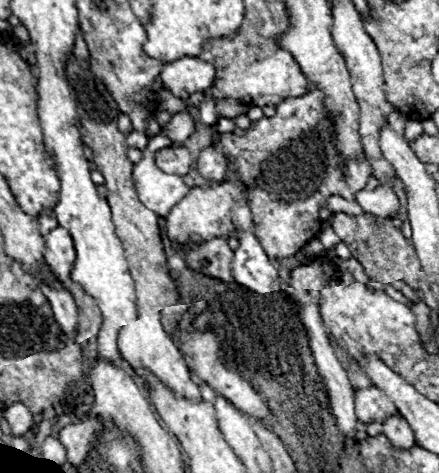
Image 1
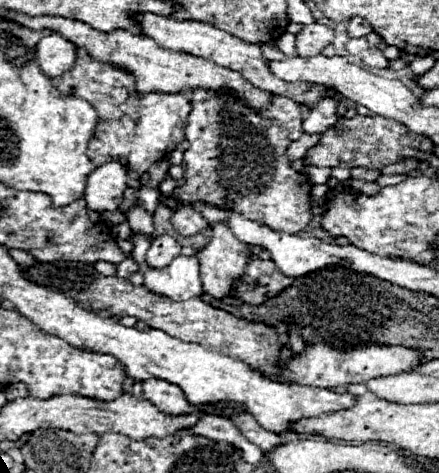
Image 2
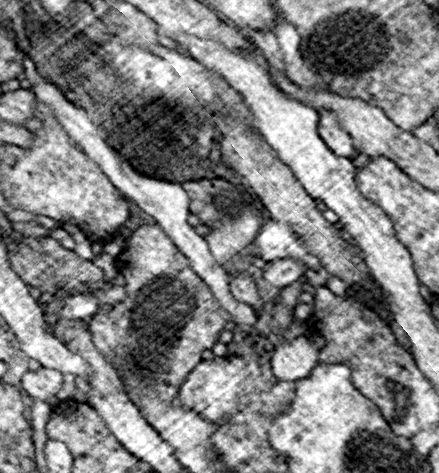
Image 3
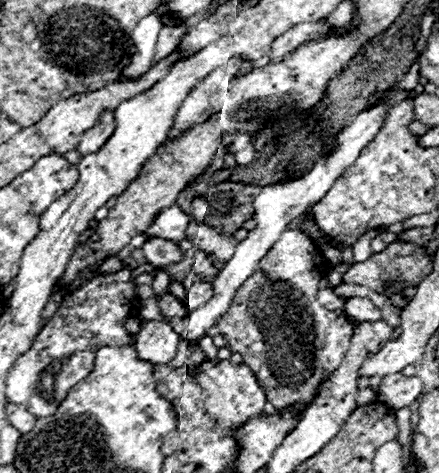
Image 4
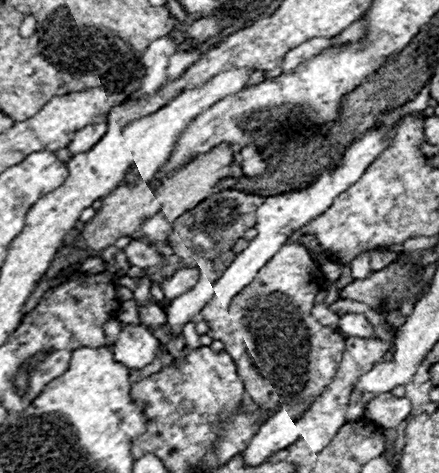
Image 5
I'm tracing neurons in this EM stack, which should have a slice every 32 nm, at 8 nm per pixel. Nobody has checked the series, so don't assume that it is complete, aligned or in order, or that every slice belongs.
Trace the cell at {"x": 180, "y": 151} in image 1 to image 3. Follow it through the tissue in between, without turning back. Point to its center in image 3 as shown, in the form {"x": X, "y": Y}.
{"x": 281, "y": 273}

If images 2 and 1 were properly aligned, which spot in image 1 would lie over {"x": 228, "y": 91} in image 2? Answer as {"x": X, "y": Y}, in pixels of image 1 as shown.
{"x": 339, "y": 113}

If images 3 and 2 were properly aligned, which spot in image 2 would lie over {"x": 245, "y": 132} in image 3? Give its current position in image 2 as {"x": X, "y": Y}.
{"x": 243, "y": 350}

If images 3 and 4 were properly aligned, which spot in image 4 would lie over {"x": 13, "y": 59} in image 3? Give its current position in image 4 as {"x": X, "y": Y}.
{"x": 430, "y": 62}

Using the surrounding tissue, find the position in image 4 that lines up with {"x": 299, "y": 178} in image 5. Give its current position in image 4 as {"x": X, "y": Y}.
{"x": 294, "y": 165}

